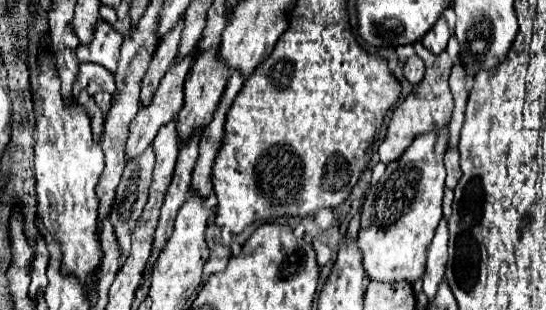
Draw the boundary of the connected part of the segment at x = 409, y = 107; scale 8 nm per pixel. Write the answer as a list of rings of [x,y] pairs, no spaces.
[[[417,41],[413,47],[415,47],[417,55],[425,63],[425,77],[423,77],[423,81],[417,87],[413,87],[413,91],[409,93],[409,97],[391,115],[385,141],[379,145],[379,157],[381,157],[383,163],[389,163],[389,161],[395,161],[397,157],[401,157],[401,153],[411,145],[411,141],[417,135],[433,131],[433,129],[443,127],[445,123],[449,123],[451,113],[453,113],[453,103],[455,101],[453,101],[453,95],[451,95],[449,83],[447,83],[451,67],[453,67],[453,61],[449,59],[447,51],[439,53],[439,55],[433,55],[433,53],[429,53],[421,45],[421,41]]]

